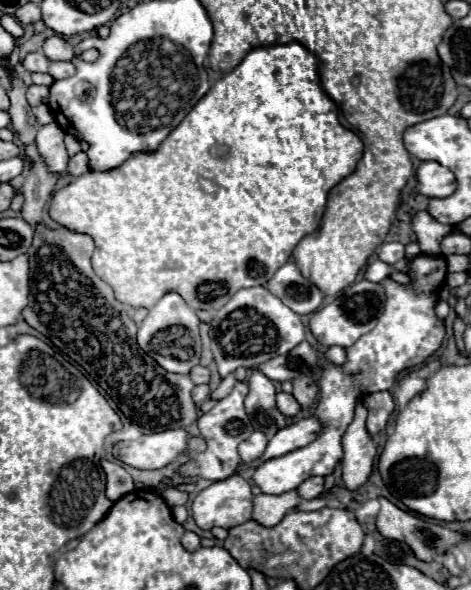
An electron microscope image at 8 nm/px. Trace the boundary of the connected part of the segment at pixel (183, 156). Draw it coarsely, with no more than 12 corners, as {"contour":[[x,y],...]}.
{"contour":[[304,45],[256,47],[50,217],[120,303],[266,285],[354,171]]}

